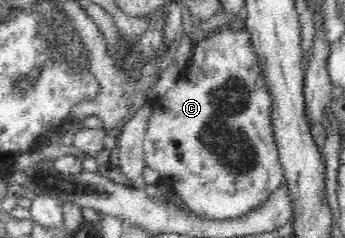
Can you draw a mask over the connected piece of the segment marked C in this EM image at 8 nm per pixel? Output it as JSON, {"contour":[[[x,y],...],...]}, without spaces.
{"contour":[[[229,28],[222,31],[214,30],[198,45],[194,46],[192,49],[192,65],[189,66],[188,73],[182,75],[182,79],[169,88],[163,97],[154,102],[156,109],[152,120],[149,122],[149,128],[146,129],[146,137],[143,141],[146,165],[153,169],[156,179],[166,179],[166,183],[170,187],[174,187],[174,193],[185,204],[187,211],[198,215],[201,219],[222,221],[246,216],[246,213],[250,213],[250,211],[263,205],[285,181],[272,125],[273,99],[270,96],[270,87],[266,86],[266,79],[262,76],[262,67],[260,67],[259,60],[256,58],[251,35],[246,29],[241,31],[233,31]]]}

